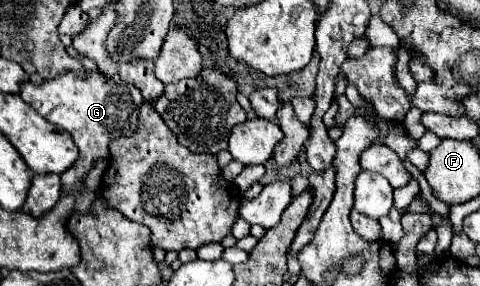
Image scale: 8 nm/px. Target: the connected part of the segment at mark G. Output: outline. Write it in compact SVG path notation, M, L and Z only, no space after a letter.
M66 71L40 85L34 85L30 81L24 83L20 97L28 105L32 105L36 113L46 121L72 135L80 157L68 171L62 173L62 191L76 195L76 211L88 213L92 201L96 199L96 193L84 191L82 179L92 169L96 159L108 157L108 143L116 135L130 135L136 129L138 107L144 101L140 89L136 89L132 83L124 83L120 75L106 77L100 71L86 71L86 77L80 77L72 71Z

